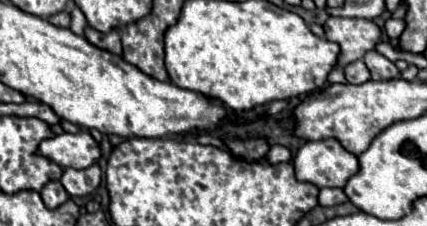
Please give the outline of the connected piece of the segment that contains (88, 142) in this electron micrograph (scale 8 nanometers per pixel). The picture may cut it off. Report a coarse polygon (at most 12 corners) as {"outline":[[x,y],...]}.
{"outline":[[85,130],[45,138],[35,154],[83,170],[101,158]]}

